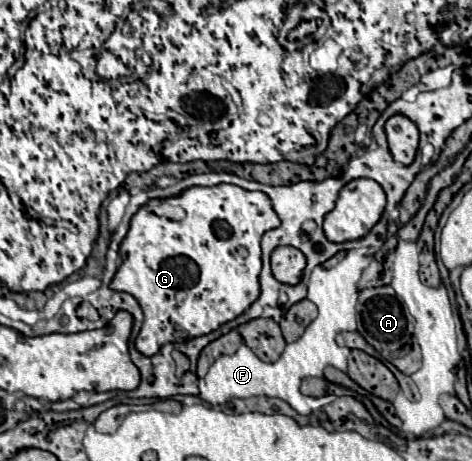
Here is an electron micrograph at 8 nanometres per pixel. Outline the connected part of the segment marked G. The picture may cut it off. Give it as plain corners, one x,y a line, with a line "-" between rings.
227,183
213,185
213,187
189,187
189,189
181,191
177,197
169,197
169,199
165,199
165,201
167,201
169,205
179,205
179,207
183,207
185,219
181,219
181,221
171,221
171,219
167,219
167,217
155,215
155,213
149,209
149,205
143,205
143,207
131,217
129,231
127,231
125,239
121,241
121,247
119,247
119,251
123,253
123,263
119,265
115,277
113,277
111,283
109,283
111,289
115,289
115,291
125,291
125,293
133,295
133,297
139,301
141,309
143,309
143,327
141,327
141,331
139,331
139,335
137,335
137,339
135,339
135,347
137,347
143,355
147,355
147,357
155,355
155,353
161,349
161,345
165,345
167,341
175,341
175,343
177,343
177,341
181,341
181,339
187,341
187,339
191,339
191,337
199,337
199,335
203,335
203,333
211,333
211,331
215,331
219,325
223,325
223,323
235,319
239,313
243,313
243,311
251,305
251,301
255,301
255,299
259,297
259,269
261,269
261,245
259,245
259,243
261,243
261,237
263,237
265,231
275,229
275,227
279,227
279,223
281,223
279,217
277,217
277,213
273,211
271,199
269,199
265,193
261,193
261,191
245,191
245,189
237,187
237,185
227,185

